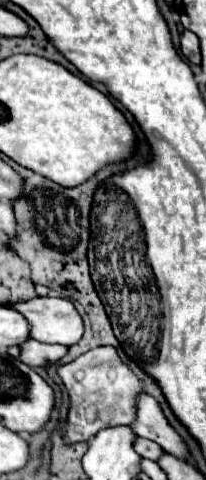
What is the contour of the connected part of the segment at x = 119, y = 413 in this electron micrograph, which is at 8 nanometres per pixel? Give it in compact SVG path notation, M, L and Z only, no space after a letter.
M112 346L92 348L70 364L58 366L58 376L68 390L70 408L66 420L64 444L72 446L76 442L88 442L96 432L110 426L128 426L134 422L136 394L142 392L138 378L122 364L120 356Z

